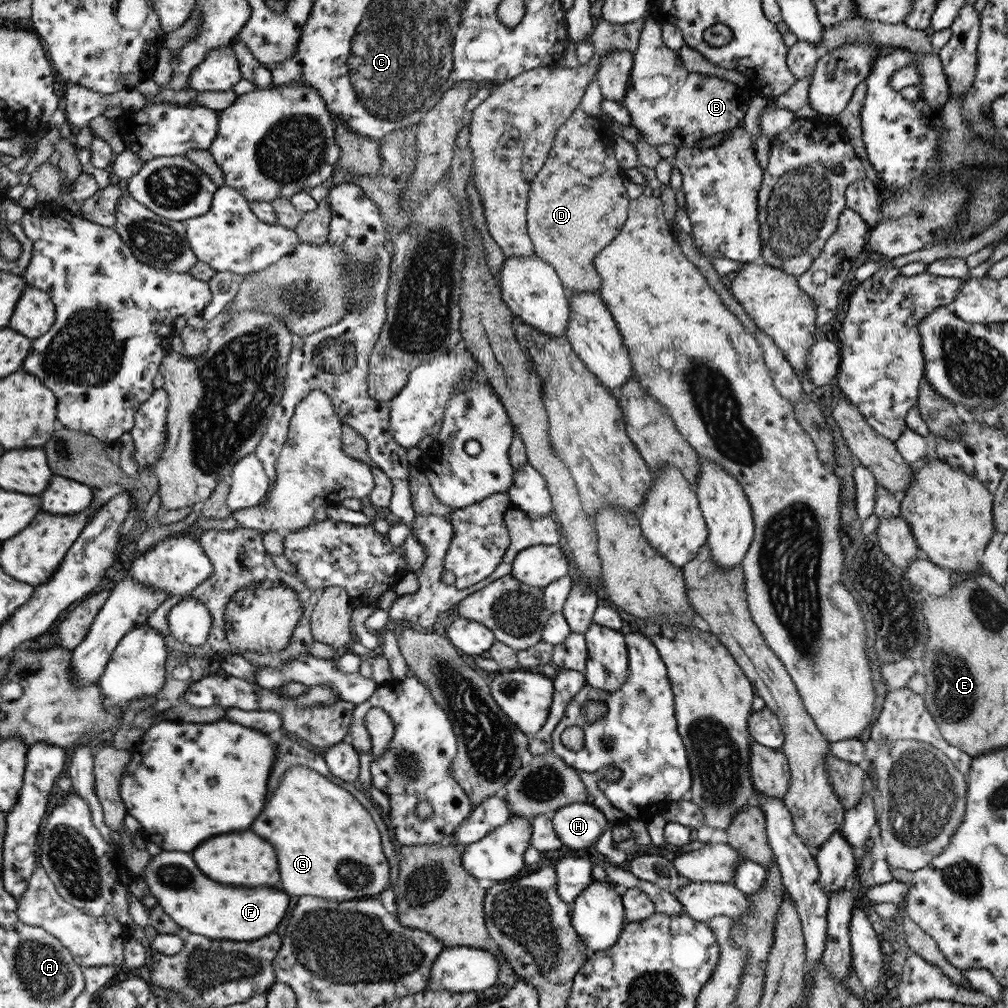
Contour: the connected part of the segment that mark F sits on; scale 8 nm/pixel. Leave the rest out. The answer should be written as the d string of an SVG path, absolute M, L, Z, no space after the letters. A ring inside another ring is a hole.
M162 850L152 856L142 872L144 883L184 933L198 934L224 942L249 942L274 933L284 912L288 910L288 896L272 888L232 888L206 878L186 852Z

